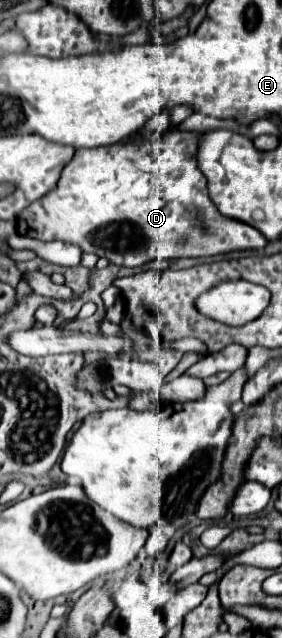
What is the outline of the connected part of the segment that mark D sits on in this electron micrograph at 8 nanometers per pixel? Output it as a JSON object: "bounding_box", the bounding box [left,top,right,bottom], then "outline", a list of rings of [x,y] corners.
{"bounding_box":[16,132,266,266],"outline":[[[164,132],[162,140],[154,144],[112,144],[96,146],[88,150],[76,150],[74,158],[64,166],[56,188],[24,208],[16,220],[16,232],[20,236],[36,238],[42,242],[60,240],[78,246],[84,254],[92,252],[100,258],[108,258],[116,266],[142,266],[150,260],[172,258],[200,258],[216,256],[232,250],[264,248],[266,238],[252,226],[222,216],[208,198],[206,178],[198,170],[196,150],[200,136],[196,132]]]}

